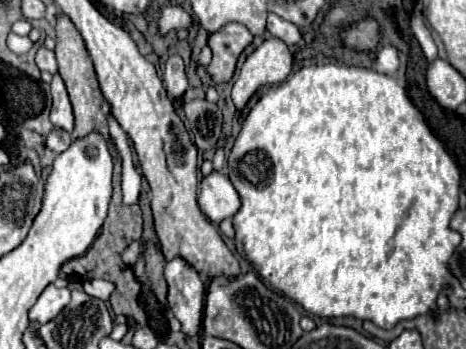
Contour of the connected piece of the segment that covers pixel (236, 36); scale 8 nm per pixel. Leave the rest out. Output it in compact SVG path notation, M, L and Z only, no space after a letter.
M235 22L211 34L207 44L213 50L213 60L207 66L207 72L215 84L231 80L239 54L251 42L253 42L253 34L243 24L235 24Z

